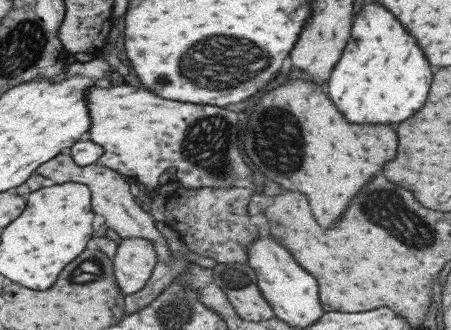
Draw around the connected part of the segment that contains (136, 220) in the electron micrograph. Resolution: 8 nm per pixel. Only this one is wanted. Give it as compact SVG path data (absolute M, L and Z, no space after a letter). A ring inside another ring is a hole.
M59 154L51 161L46 162L36 173L47 176L50 179L53 178L55 184L78 182L88 186L91 191L92 208L99 216L105 218L104 223L107 228L113 229L121 239L149 239L153 243L157 261L168 263L172 259L173 252L167 250L162 234L153 226L154 219L149 217L147 211L141 210L140 206L133 200L133 196L129 193L129 183L131 181L123 175L104 168L96 162L88 166L76 166L70 156L65 156L65 154Z

